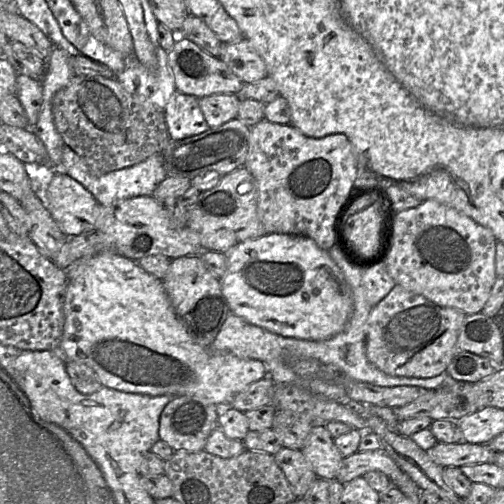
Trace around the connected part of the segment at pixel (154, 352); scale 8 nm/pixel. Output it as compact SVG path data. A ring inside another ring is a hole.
M104 251L77 265L71 265L65 271L64 324L57 350L66 361L90 367L103 387L149 396L198 397L223 409L229 407L237 393L268 375L268 366L262 361L213 352L198 344L176 315L163 280L146 272L137 261L115 251Z

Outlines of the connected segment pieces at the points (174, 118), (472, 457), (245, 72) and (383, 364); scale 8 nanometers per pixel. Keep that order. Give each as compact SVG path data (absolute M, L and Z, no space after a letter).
M176 91L164 109L164 116L169 136L173 141L195 136L210 129L199 107L199 98L192 95Z
M436 443L427 450L431 459L443 468L479 463L493 463L495 454L487 444Z
M247 39L223 44L219 58L243 83L257 82L268 76L266 63Z
M399 284L371 308L366 323L366 356L391 376L431 378L445 373L458 351L457 339L466 314L444 307Z

